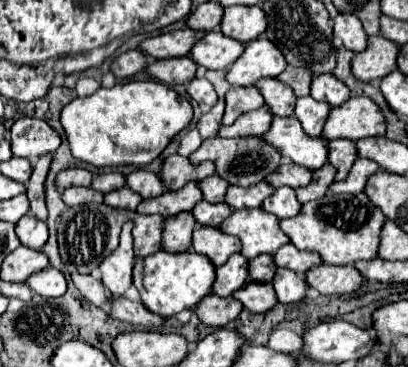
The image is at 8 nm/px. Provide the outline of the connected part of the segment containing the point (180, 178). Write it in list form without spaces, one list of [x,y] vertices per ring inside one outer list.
[[[173,154],[173,156],[165,158],[161,172],[159,172],[159,178],[163,180],[167,190],[177,190],[191,180],[203,180],[213,174],[215,174],[215,170],[213,170],[211,162],[203,162],[203,164],[193,166],[187,158]]]

